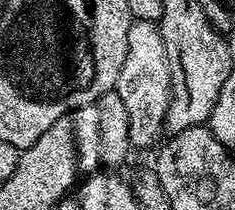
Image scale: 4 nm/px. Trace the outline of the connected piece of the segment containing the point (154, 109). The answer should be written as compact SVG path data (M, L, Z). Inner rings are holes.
M130 20L127 59L123 59L123 71L119 71L115 92L119 99L123 99L123 107L127 110L130 146L134 150L152 150L162 140L171 99L171 67L167 63L167 47L163 47L163 35L158 22Z

